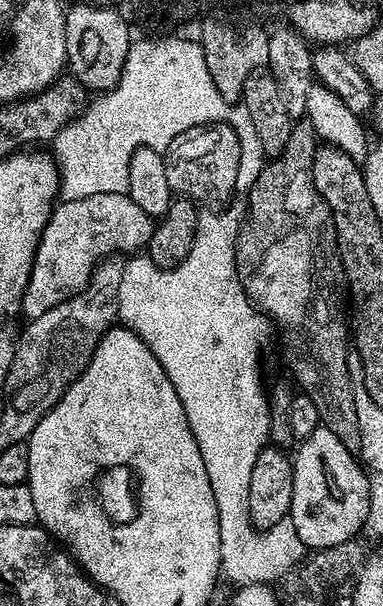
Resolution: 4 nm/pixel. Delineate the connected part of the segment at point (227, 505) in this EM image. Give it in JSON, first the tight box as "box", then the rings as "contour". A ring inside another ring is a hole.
{"box":[116,199,306,573],"contour":[[[243,199],[235,200],[227,205],[229,208],[225,212],[201,211],[194,246],[190,246],[190,254],[176,268],[154,266],[146,254],[125,259],[122,282],[118,282],[116,314],[119,323],[142,338],[142,342],[150,346],[154,358],[162,362],[162,370],[166,370],[166,378],[170,378],[182,402],[182,410],[186,410],[190,430],[194,430],[194,442],[198,442],[202,462],[206,462],[210,490],[214,490],[214,506],[218,506],[221,573],[288,572],[306,556],[304,543],[302,538],[298,538],[292,519],[263,530],[250,522],[250,470],[254,462],[258,462],[258,454],[262,454],[269,443],[271,424],[266,384],[264,388],[260,381],[260,351],[274,328],[269,317],[257,310],[248,299],[236,273],[236,236],[240,233],[240,221],[246,204]]]}

